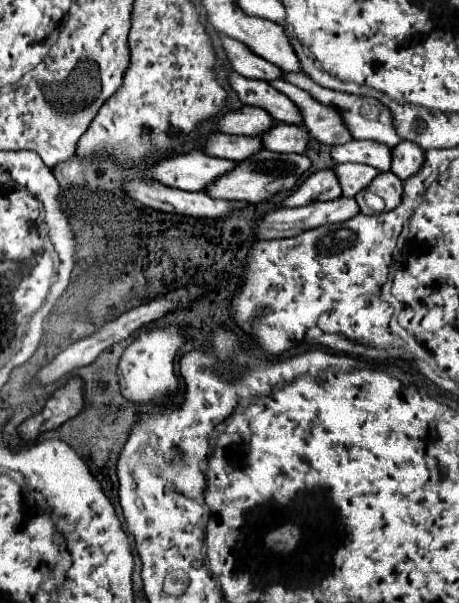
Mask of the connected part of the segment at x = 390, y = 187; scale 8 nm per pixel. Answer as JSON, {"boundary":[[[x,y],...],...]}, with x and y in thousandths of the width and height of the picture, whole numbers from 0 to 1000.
{"boundary":[[[852,284],[830,287],[804,310],[800,317],[826,323],[839,333],[839,350],[856,347],[861,340],[874,337],[874,323],[878,323],[878,300],[869,294],[861,294]]]}

